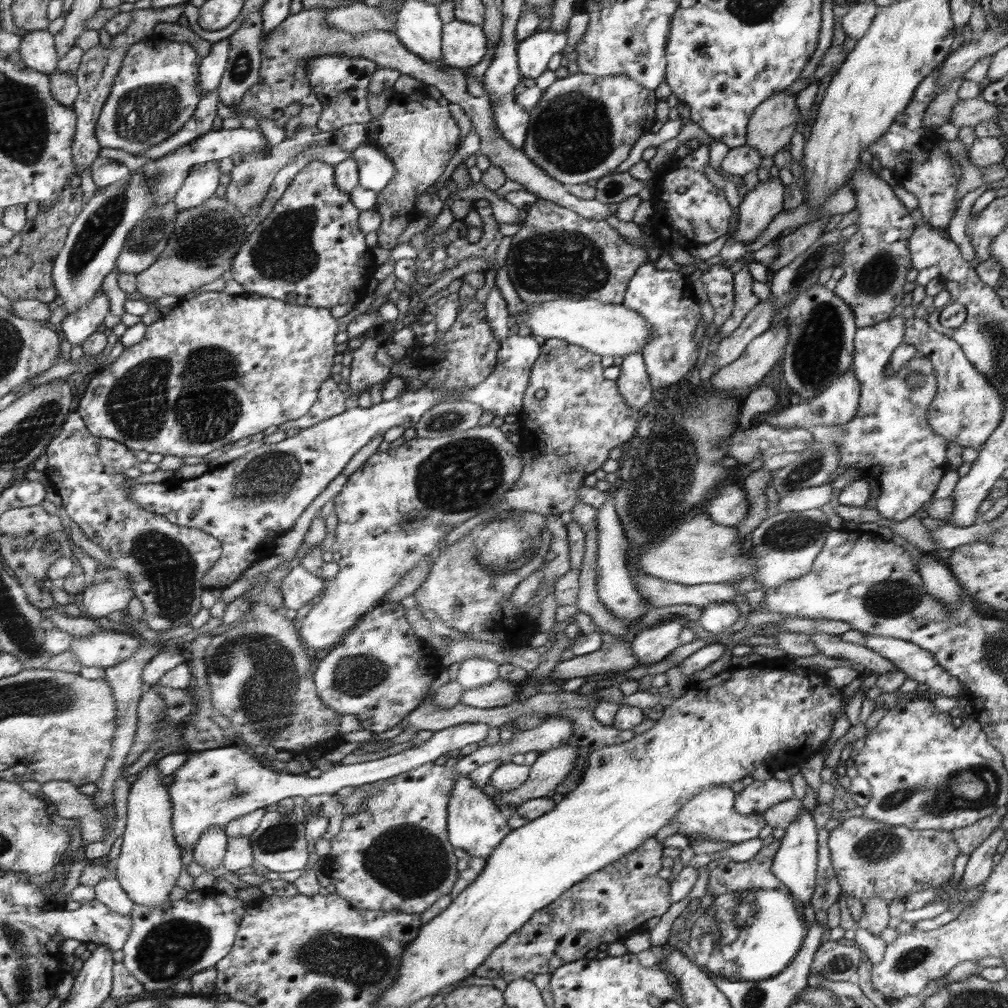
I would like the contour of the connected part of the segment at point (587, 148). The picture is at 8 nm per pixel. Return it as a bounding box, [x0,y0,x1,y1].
[522,70,658,184]

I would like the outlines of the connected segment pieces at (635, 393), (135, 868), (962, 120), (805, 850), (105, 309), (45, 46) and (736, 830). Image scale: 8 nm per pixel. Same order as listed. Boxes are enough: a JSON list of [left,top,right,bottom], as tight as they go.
[[615,352,653,409],[113,764,182,907],[950,95,1000,128],[771,806,818,906],[61,289,110,348],[19,30,58,75],[671,785,767,844]]

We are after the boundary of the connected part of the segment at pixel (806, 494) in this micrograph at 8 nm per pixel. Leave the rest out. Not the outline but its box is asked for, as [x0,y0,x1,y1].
[778,484,832,512]

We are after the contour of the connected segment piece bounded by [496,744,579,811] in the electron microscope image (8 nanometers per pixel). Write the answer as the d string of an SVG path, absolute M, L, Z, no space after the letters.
M565 744L563 746L544 751L530 768L528 779L518 788L501 792L496 798L500 810L508 811L514 806L534 798L542 798L554 793L558 784L572 772L576 766L579 749Z

